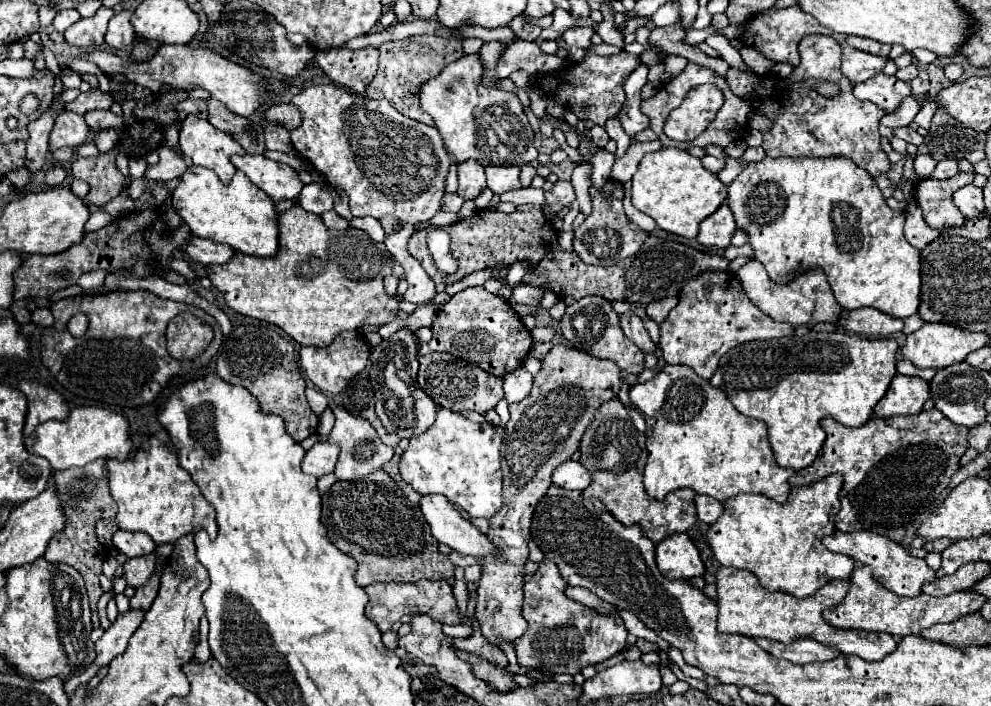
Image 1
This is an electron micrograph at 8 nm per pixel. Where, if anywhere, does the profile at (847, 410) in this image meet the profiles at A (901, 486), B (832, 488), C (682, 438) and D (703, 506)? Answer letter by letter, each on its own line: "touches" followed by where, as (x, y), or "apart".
A: touches (839, 423)
B: apart
C: touches (752, 418)
D: apart

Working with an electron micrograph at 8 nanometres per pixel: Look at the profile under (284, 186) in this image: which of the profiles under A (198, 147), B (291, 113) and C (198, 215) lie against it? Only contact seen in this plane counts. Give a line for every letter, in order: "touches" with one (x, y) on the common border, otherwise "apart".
A: touches (231, 160)
B: apart
C: touches (256, 185)

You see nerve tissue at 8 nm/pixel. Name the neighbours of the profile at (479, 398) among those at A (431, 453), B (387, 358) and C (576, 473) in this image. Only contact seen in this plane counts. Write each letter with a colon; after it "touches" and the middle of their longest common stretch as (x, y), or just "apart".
A: touches (449, 409)
B: touches (419, 384)
C: apart

